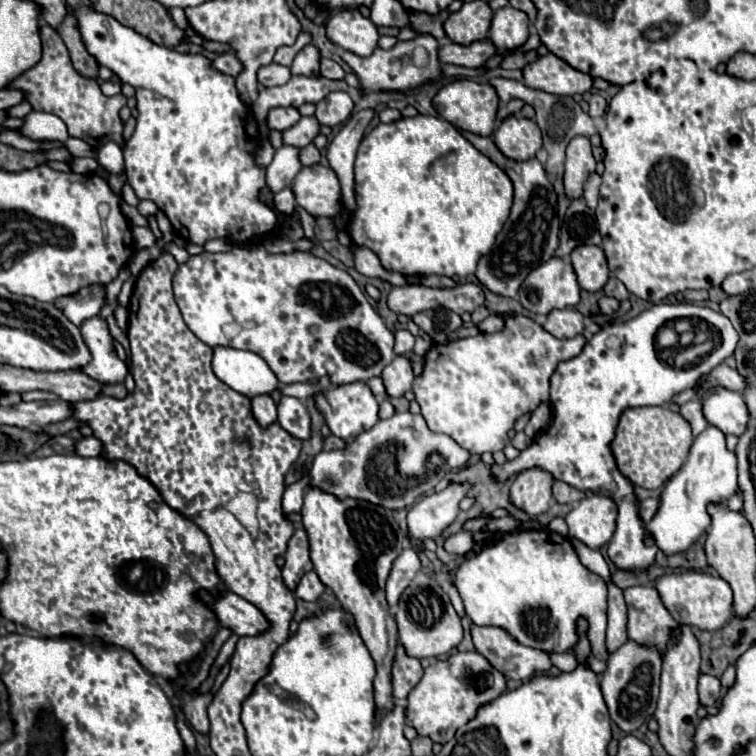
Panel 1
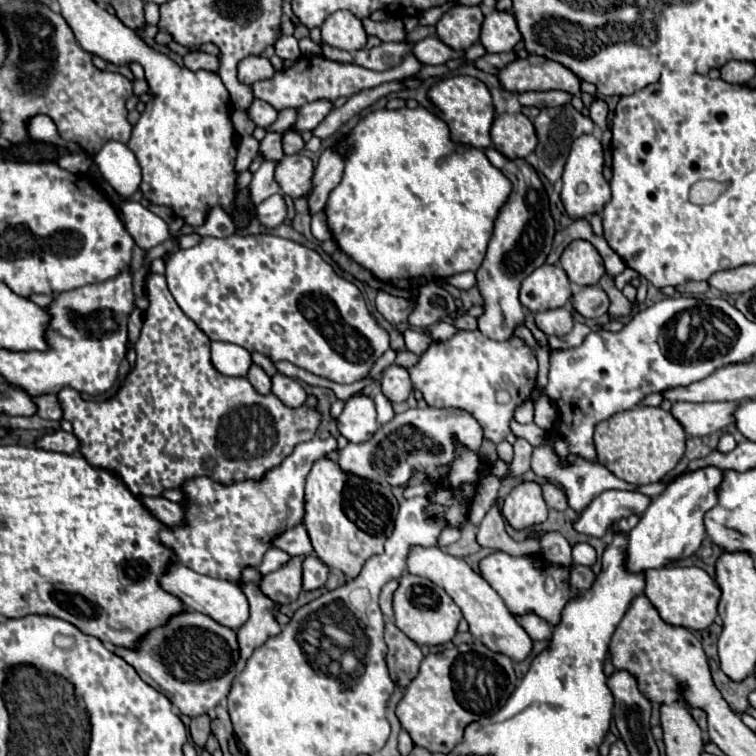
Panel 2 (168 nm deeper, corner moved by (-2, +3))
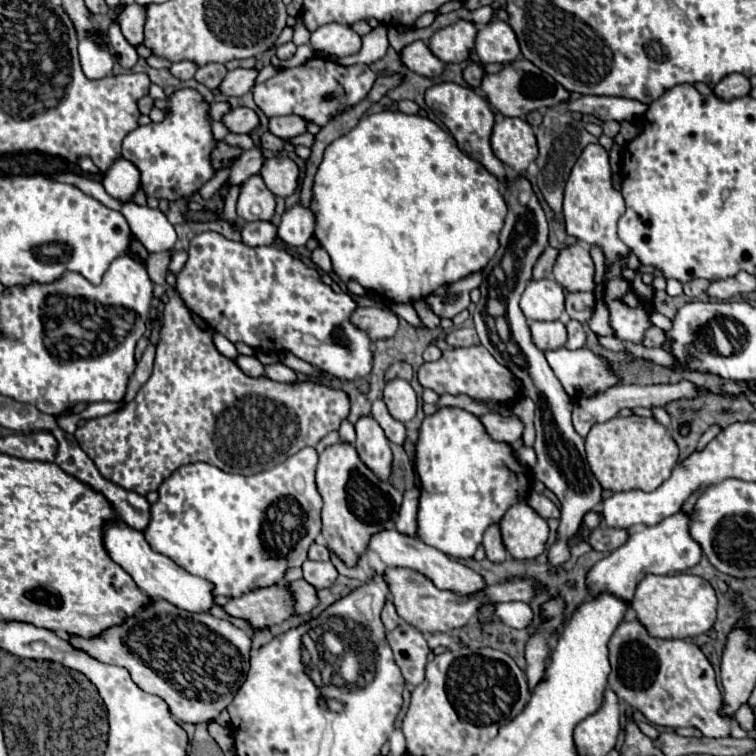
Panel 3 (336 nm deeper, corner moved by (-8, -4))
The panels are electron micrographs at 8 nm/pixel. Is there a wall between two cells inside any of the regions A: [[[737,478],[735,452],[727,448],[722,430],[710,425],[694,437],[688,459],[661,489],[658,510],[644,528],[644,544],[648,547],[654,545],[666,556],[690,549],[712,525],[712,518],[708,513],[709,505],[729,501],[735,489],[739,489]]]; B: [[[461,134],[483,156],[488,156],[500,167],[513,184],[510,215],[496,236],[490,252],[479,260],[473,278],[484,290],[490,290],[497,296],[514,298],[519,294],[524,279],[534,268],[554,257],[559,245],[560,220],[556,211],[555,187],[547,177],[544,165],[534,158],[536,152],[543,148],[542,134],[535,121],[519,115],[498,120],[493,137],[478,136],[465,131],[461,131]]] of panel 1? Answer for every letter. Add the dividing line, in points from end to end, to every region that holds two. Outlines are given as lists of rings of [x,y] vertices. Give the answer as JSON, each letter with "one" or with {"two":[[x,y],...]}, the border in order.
{"A":"one","B":{"two":[[493,137],[492,140],[495,145],[507,157],[517,161],[533,157]]}}

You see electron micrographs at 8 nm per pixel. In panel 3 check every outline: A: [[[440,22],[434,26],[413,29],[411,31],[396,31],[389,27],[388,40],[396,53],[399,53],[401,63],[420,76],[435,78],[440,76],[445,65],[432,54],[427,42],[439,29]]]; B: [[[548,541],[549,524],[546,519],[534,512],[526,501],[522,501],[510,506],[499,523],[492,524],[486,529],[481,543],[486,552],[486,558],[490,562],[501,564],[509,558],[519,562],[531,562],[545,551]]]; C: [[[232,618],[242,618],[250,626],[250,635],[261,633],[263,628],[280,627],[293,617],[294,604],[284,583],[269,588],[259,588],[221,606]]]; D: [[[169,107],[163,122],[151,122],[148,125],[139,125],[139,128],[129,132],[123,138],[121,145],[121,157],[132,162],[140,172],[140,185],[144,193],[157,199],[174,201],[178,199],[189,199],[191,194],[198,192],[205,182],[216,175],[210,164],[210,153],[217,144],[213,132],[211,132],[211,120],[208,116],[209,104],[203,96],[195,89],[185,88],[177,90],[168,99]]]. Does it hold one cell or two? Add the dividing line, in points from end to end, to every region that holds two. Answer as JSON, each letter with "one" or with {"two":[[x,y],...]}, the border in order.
{"A":{"two":[[426,43],[422,39],[412,41],[399,53]]},"B":{"two":[[499,523],[501,542],[508,558]]},"C":"one","D":"one"}

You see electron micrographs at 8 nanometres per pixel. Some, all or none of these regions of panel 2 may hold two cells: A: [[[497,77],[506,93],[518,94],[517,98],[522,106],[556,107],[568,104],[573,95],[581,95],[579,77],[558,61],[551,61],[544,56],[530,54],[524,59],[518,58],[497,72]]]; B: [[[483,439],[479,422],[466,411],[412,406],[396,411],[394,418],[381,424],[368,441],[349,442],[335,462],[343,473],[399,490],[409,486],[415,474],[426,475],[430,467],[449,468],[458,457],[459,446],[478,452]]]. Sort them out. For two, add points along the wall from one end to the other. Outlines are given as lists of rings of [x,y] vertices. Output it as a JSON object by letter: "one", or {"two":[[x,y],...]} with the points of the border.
{"A":{"two":[[518,94],[522,91],[557,89],[564,90],[571,95]]},"B":"one"}

